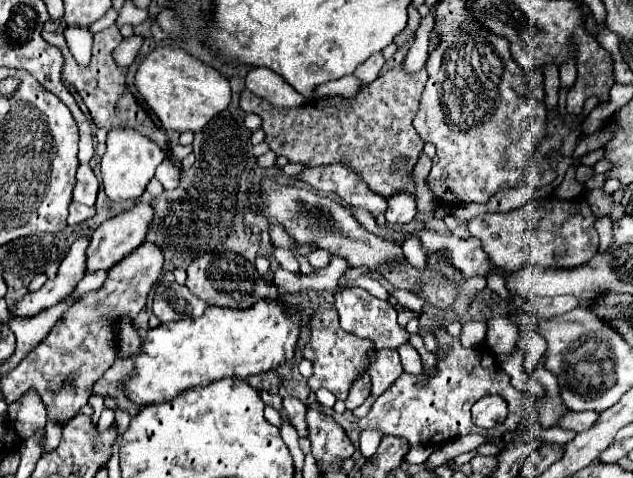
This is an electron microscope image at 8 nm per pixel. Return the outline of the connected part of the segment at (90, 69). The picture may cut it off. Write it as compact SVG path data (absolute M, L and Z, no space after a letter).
M51 20L53 24L53 44L63 52L63 58L65 58L65 64L63 64L63 78L75 86L75 90L81 94L83 102L87 104L91 116L93 116L93 122L97 128L105 128L105 130L111 130L111 128L133 128L137 130L139 134L155 140L157 144L161 144L161 148L167 148L167 138L165 134L153 124L153 120L147 116L147 112L143 110L143 106L137 104L137 100L133 98L133 94L127 90L125 86L125 68L119 68L115 62L113 62L113 48L123 40L121 34L119 34L119 28L117 26L111 26L99 34L93 36L93 60L87 68L81 68L77 66L77 62L73 60L67 44L65 44L65 38L63 38L63 28L65 28L65 22L63 20Z

